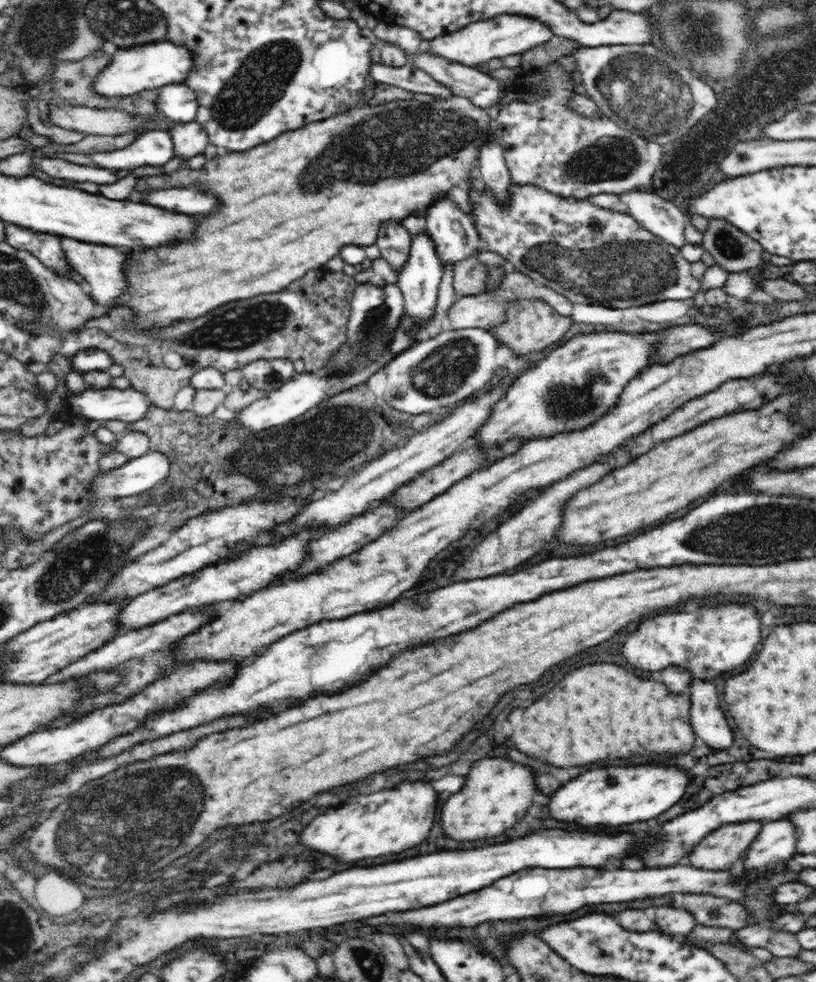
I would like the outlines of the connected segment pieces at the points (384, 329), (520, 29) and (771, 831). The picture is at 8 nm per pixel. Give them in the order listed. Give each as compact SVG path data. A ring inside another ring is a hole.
M369 282L357 284L351 298L345 343L334 354L329 354L331 357L320 370L312 373L317 376L354 376L368 370L372 364L385 357L404 314L403 294L397 284L388 284L382 288Z
M500 14L488 20L467 24L456 32L437 36L423 43L422 49L428 54L441 56L450 62L458 62L464 66L477 67L496 58L504 58L510 54L522 54L543 42L548 42L554 36L553 32L535 18L518 14Z
M778 819L762 823L760 836L750 846L744 868L770 868L778 866L782 860L790 860L796 852L796 827L788 819Z

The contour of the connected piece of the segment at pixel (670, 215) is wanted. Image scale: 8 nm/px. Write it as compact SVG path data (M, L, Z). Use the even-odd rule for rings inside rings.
M632 191L619 195L623 211L632 215L646 230L664 242L682 248L686 244L684 228L687 218L684 212L668 199L662 199L654 191Z

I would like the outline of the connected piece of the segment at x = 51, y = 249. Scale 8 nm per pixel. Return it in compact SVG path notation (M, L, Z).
M6 223L5 241L18 250L27 250L51 271L73 272L56 235L32 230L28 227Z

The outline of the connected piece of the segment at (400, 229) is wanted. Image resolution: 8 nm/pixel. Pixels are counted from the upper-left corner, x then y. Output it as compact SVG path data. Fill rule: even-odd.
M386 222L378 230L376 244L379 246L381 256L392 266L395 272L400 272L405 268L408 256L410 256L410 242L412 236L402 223Z

